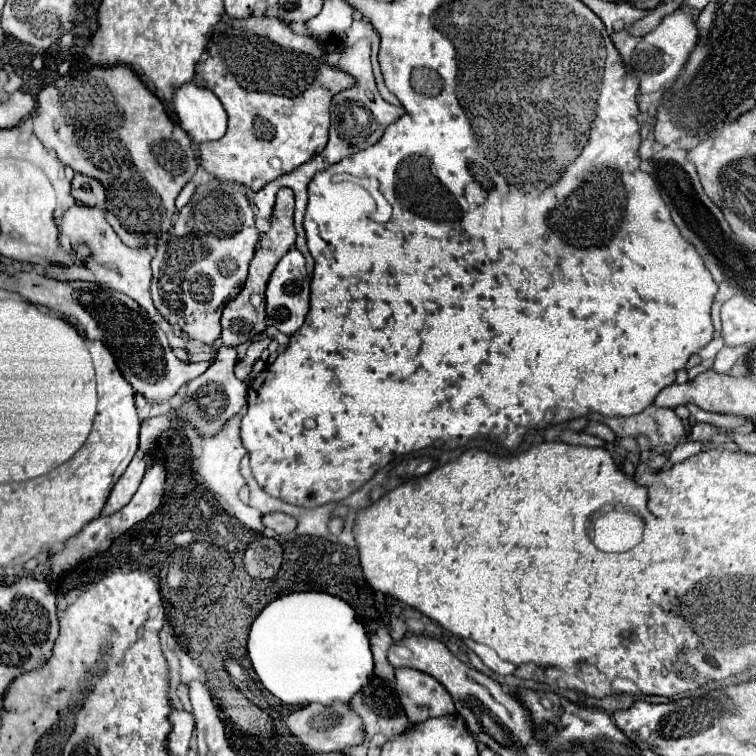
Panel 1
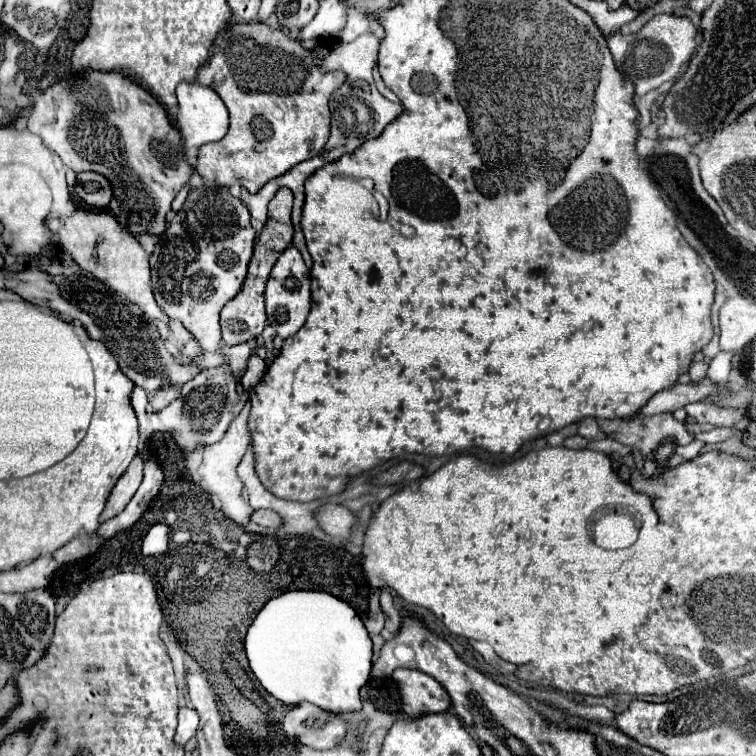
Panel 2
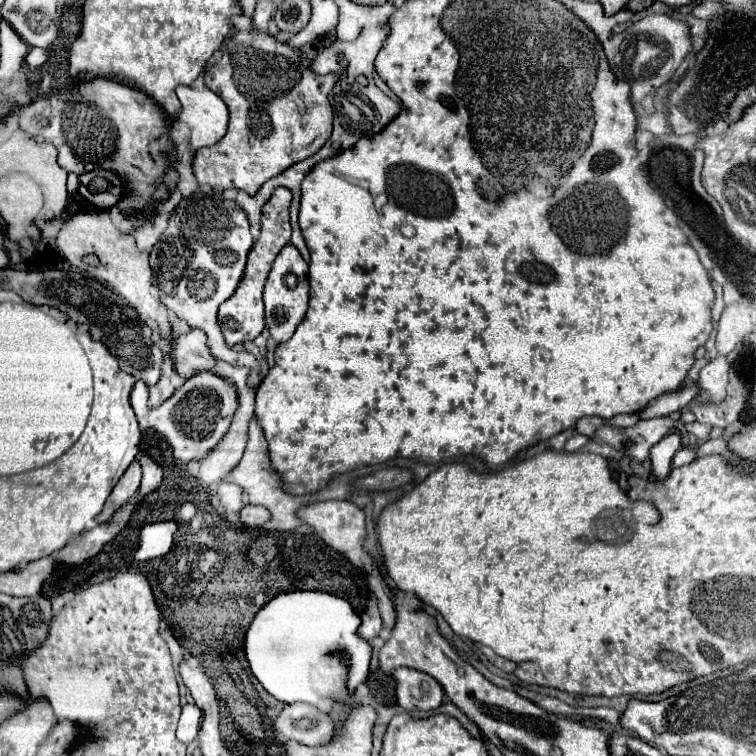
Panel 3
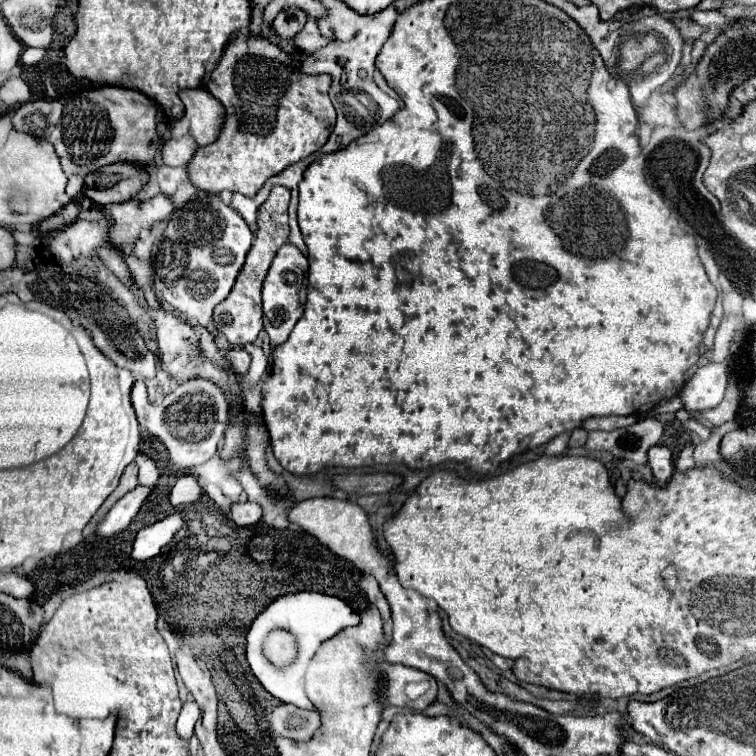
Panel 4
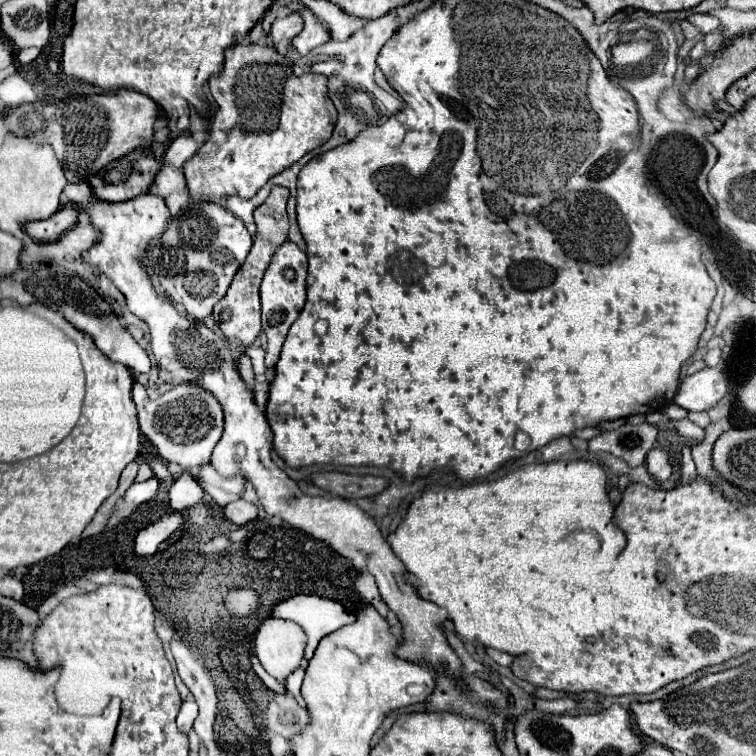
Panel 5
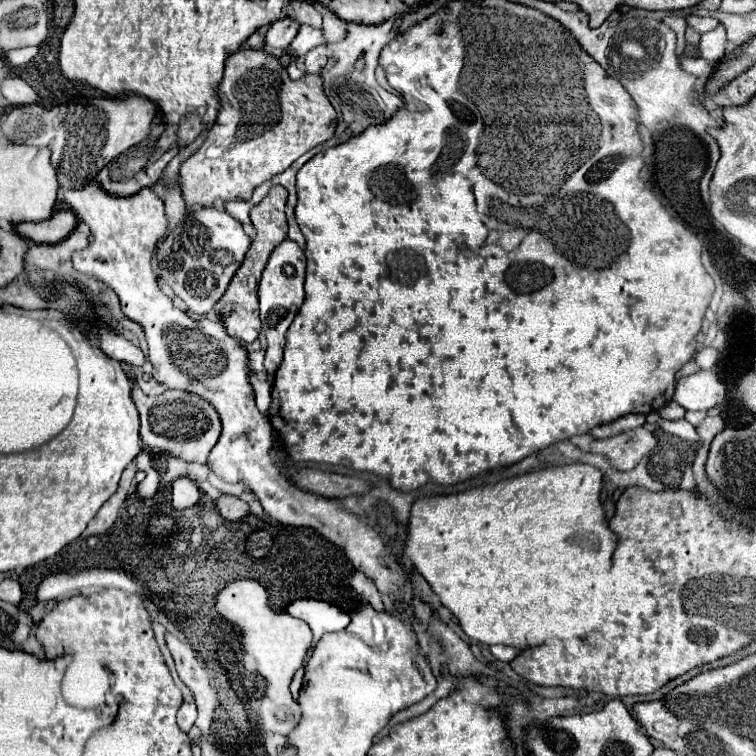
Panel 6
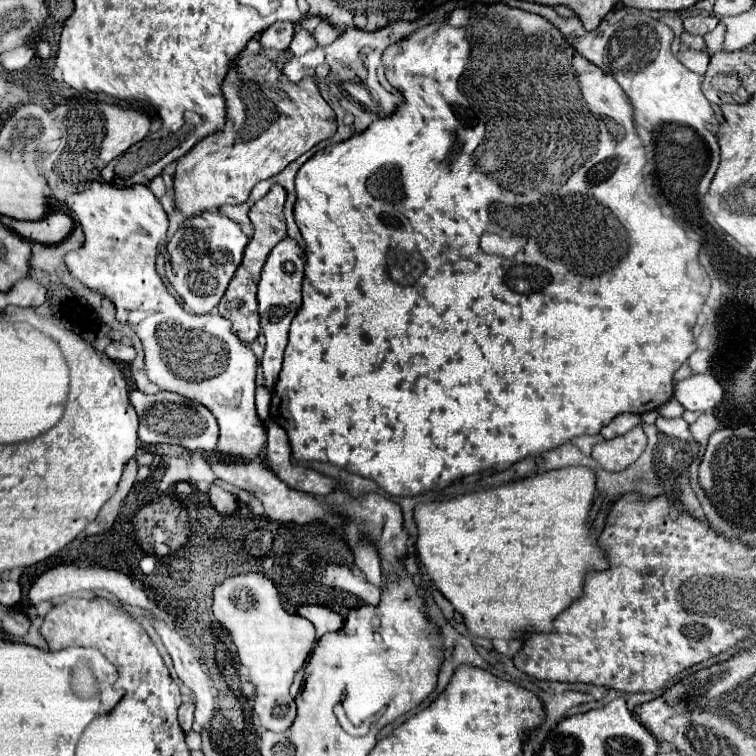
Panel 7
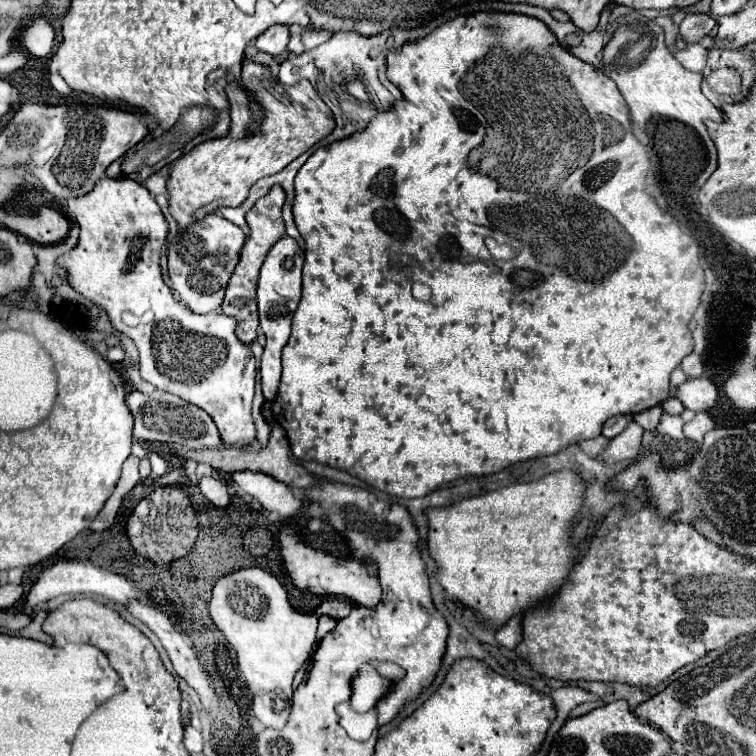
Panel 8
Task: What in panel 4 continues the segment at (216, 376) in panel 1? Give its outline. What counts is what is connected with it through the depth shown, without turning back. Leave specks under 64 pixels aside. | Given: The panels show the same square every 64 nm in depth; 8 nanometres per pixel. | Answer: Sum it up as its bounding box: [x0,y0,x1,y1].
[132,378,230,470]

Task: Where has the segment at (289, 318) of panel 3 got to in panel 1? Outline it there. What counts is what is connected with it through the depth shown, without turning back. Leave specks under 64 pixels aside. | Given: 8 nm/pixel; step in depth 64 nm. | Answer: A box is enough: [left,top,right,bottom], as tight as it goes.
[266,248,310,336]

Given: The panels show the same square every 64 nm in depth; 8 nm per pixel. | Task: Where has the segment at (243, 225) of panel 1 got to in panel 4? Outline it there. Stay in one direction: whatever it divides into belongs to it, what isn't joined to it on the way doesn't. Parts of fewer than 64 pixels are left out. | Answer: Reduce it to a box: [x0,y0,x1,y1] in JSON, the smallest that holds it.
[152,196,252,374]

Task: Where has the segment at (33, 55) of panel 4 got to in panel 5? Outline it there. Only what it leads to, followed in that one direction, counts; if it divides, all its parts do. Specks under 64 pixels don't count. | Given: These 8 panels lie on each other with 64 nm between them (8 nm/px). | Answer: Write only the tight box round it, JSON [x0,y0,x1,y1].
[14,48,40,64]

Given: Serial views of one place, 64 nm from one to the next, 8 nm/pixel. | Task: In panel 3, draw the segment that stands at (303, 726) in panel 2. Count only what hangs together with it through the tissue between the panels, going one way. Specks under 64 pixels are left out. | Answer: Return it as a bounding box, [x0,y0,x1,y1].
[274,706,332,746]

